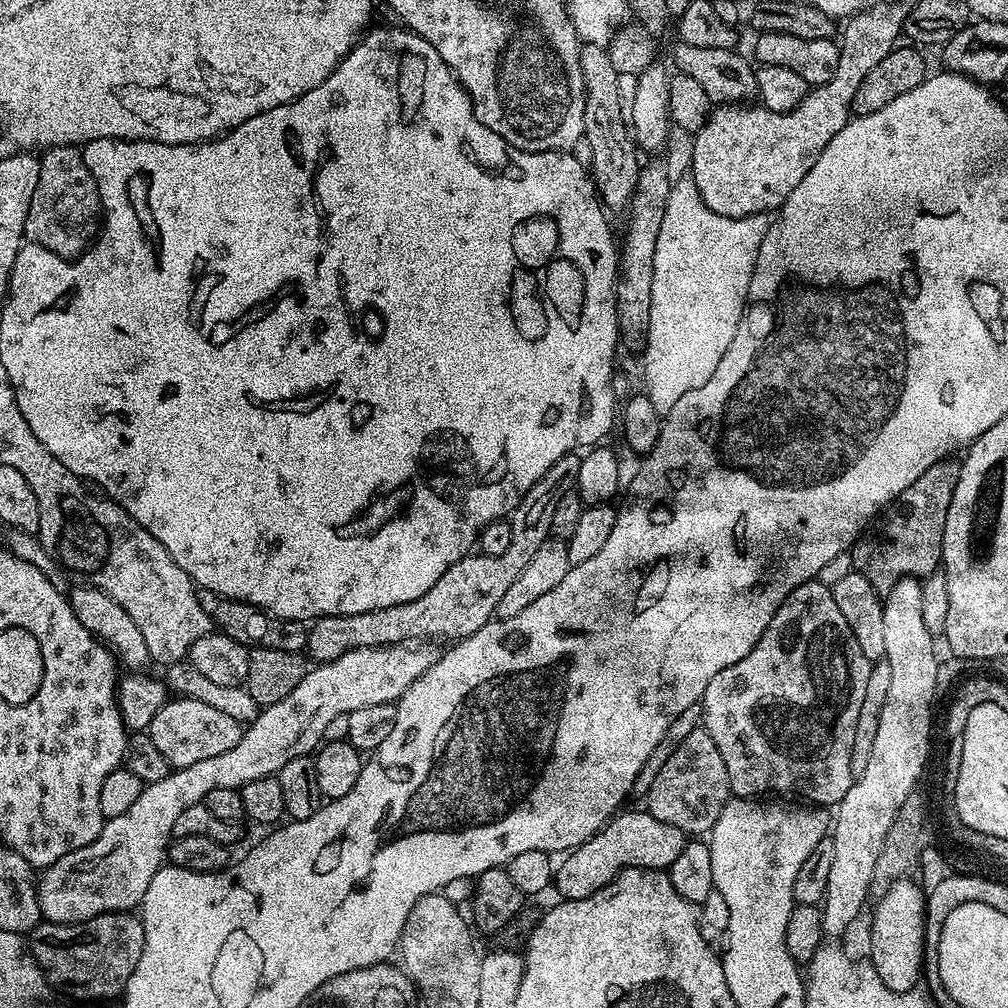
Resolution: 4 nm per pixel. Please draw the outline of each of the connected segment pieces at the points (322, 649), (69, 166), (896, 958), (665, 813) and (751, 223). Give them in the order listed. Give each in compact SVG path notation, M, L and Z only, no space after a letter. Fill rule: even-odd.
M576 452L566 454L530 486L530 490L518 502L510 514L510 546L502 554L464 556L422 598L414 602L402 602L402 606L386 606L382 610L370 610L366 614L349 616L322 616L308 628L307 655L313 661L325 664L355 648L381 648L387 644L407 644L428 640L464 640L470 634L482 630L496 614L498 601L518 579L518 574L530 566L534 554L552 536L554 510L562 494L573 491L578 478L580 456Z
M75 145L47 149L41 157L38 185L30 200L30 208L27 210L25 239L29 243L46 247L64 259L76 259L81 253L87 251L89 244L97 237L102 217L101 194L97 183L94 182L94 176L90 174L89 167L86 166L83 151Z
M915 879L898 880L874 904L876 913L872 916L872 956L870 955L870 963L882 978L882 982L886 982L886 986L895 992L911 992L922 980L924 966L924 901L926 896L922 888L920 892L919 887L921 888L921 885Z
M699 726L683 738L681 745L655 776L646 797L646 810L651 816L658 818L658 822L678 826L678 830L696 838L701 834L711 833L714 822L718 822L718 814L722 814L732 795L722 753L718 751L714 738L710 738L705 728Z
M691 178L678 179L669 190L668 208L658 232L654 250L653 304L650 306L650 322L646 343L642 349L644 368L642 384L648 387L646 395L658 413L666 414L690 390L698 390L722 362L722 354L730 350L734 334L738 334L740 320L748 304L748 287L756 268L758 246L766 238L769 217L763 212L742 218L726 218L714 214L698 194Z

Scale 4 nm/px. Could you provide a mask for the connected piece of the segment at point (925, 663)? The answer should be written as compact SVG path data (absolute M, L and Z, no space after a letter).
M907 576L902 578L884 597L884 613L882 614L882 622L884 624L886 637L886 654L884 659L890 662L890 690L886 694L886 702L882 706L882 718L878 722L878 735L874 738L874 750L870 750L870 758L866 762L866 770L860 777L850 786L850 790L846 790L846 794L841 798L840 803L834 808L834 823L830 828L830 839L834 846L834 863L830 865L830 882L826 886L826 894L822 901L822 915L824 917L824 930L829 937L840 938L844 931L855 922L860 916L860 911L864 908L864 903L869 903L870 882L874 873L874 866L877 865L878 854L882 851L882 846L886 840L886 834L890 831L890 826L894 825L894 820L898 818L898 812L902 808L902 804L906 802L910 796L917 791L916 783L920 780L920 775L924 772L924 767L928 764L928 747L932 744L932 703L936 700L936 683L940 680L940 664L936 661L936 644L937 641L930 634L930 630L926 630L926 622L922 619L922 583L915 576Z

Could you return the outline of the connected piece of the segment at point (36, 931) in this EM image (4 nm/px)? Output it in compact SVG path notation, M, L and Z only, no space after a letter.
M131 911L102 913L77 924L41 922L26 936L26 947L37 966L43 970L48 983L57 993L65 992L76 1000L112 1000L115 996L117 999L123 993L130 974L134 974L138 958L142 958L143 945L144 921Z

